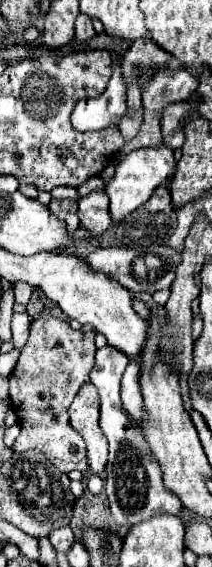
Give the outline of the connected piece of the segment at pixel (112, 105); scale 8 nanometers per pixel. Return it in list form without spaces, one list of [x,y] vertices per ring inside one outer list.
[[[120,57],[112,59],[112,77],[106,91],[96,99],[78,101],[72,113],[72,125],[80,131],[96,131],[106,127],[118,127],[126,113],[126,87],[120,71]]]

